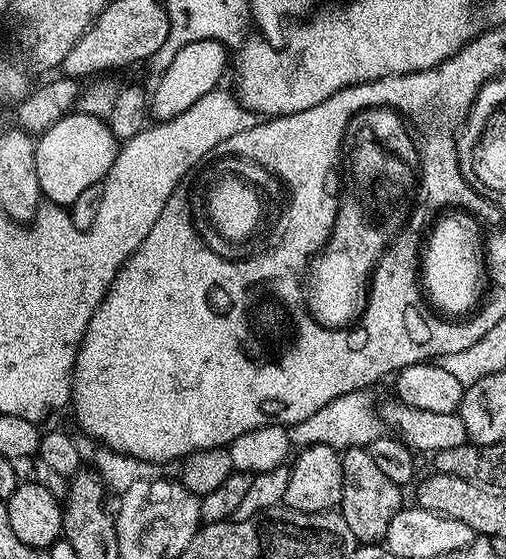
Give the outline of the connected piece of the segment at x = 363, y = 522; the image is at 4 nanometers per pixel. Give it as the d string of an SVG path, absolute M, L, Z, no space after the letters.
M354 447L341 453L343 463L343 495L339 512L341 518L351 527L351 535L359 543L381 543L391 527L391 519L403 507L402 486L391 483L387 475L371 459L368 448Z

